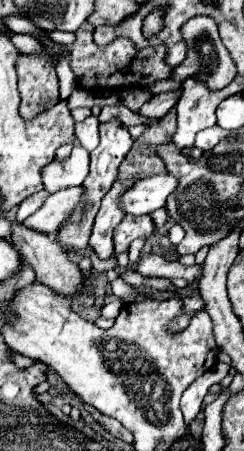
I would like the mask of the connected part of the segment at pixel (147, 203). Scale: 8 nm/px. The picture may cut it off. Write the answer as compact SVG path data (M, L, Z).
M170 172L160 176L148 176L138 180L124 196L122 196L122 210L134 216L152 214L154 210L166 204L166 198L176 190L176 176Z

